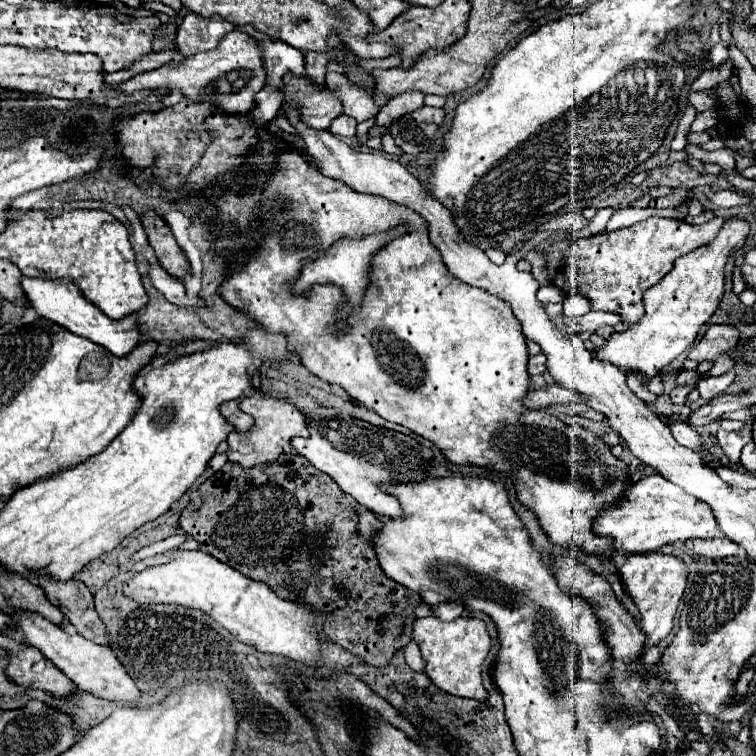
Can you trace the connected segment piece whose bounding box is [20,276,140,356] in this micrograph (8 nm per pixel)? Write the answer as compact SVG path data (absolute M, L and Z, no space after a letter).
M22 276L20 280L24 296L30 304L30 308L34 308L34 312L42 318L48 318L60 326L64 326L66 330L84 336L100 346L104 346L106 350L114 352L114 356L126 356L138 342L140 342L140 330L138 330L138 322L136 316L124 316L120 320L112 320L106 318L106 314L94 306L90 300L86 300L80 292L80 288L66 278L28 278Z

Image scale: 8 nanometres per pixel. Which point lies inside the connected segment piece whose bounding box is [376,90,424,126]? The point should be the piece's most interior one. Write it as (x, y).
(407, 101)

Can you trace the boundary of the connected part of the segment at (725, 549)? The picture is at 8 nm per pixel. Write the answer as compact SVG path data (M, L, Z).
M716 536L710 540L690 540L688 552L696 556L706 556L706 558L726 558L726 556L744 556L744 550L730 542L726 536Z

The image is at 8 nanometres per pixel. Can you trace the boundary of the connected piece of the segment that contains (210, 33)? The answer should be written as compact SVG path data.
M190 12L188 16L184 16L184 20L178 28L176 44L178 44L178 50L184 59L196 52L216 48L218 42L224 40L226 34L232 30L234 30L234 26L228 24L226 20L222 20L220 16L204 18L204 16Z

